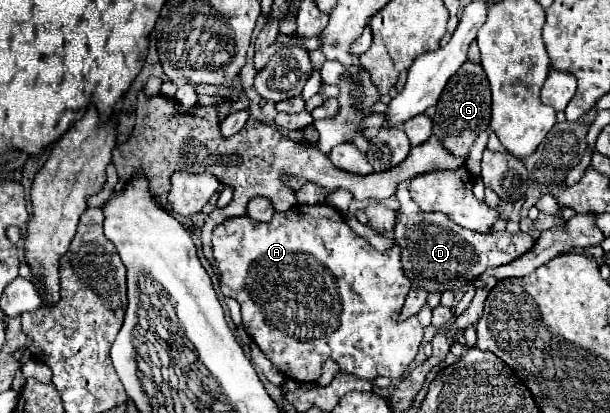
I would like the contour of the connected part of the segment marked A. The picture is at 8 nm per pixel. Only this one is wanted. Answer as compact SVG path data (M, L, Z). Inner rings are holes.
M318 203L318 205L306 205L300 209L292 209L286 213L274 213L270 223L258 223L250 217L234 217L222 225L216 227L214 237L212 237L212 249L214 249L214 259L220 269L220 291L224 297L232 297L240 303L242 307L242 323L252 337L252 341L260 347L260 351L272 361L272 365L284 373L284 377L302 381L302 383L314 383L320 373L322 373L322 363L330 357L340 365L342 373L354 373L358 377L366 379L376 379L376 377L388 377L388 379L400 379L406 371L406 367L414 361L420 341L422 341L422 325L418 317L410 317L410 321L400 321L400 311L404 305L404 299L410 291L410 279L406 273L402 273L402 263L400 263L400 249L398 245L390 247L390 251L382 253L376 251L366 239L358 237L344 221L344 217L330 205Z

